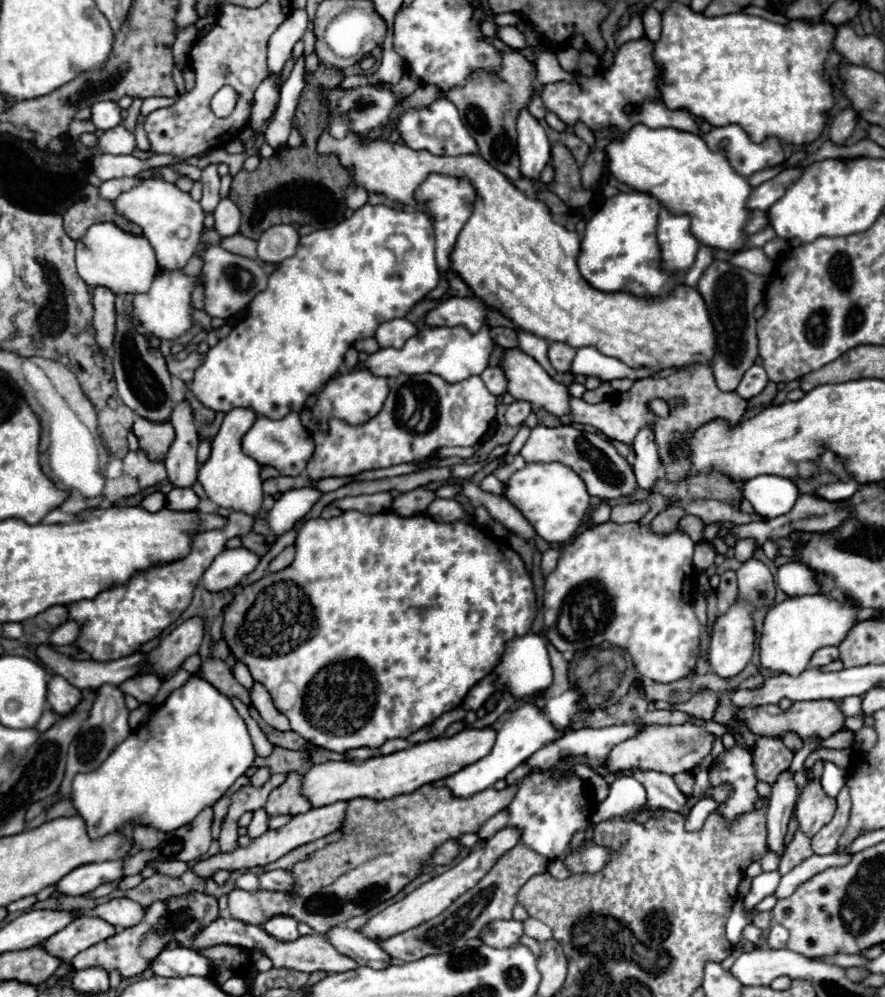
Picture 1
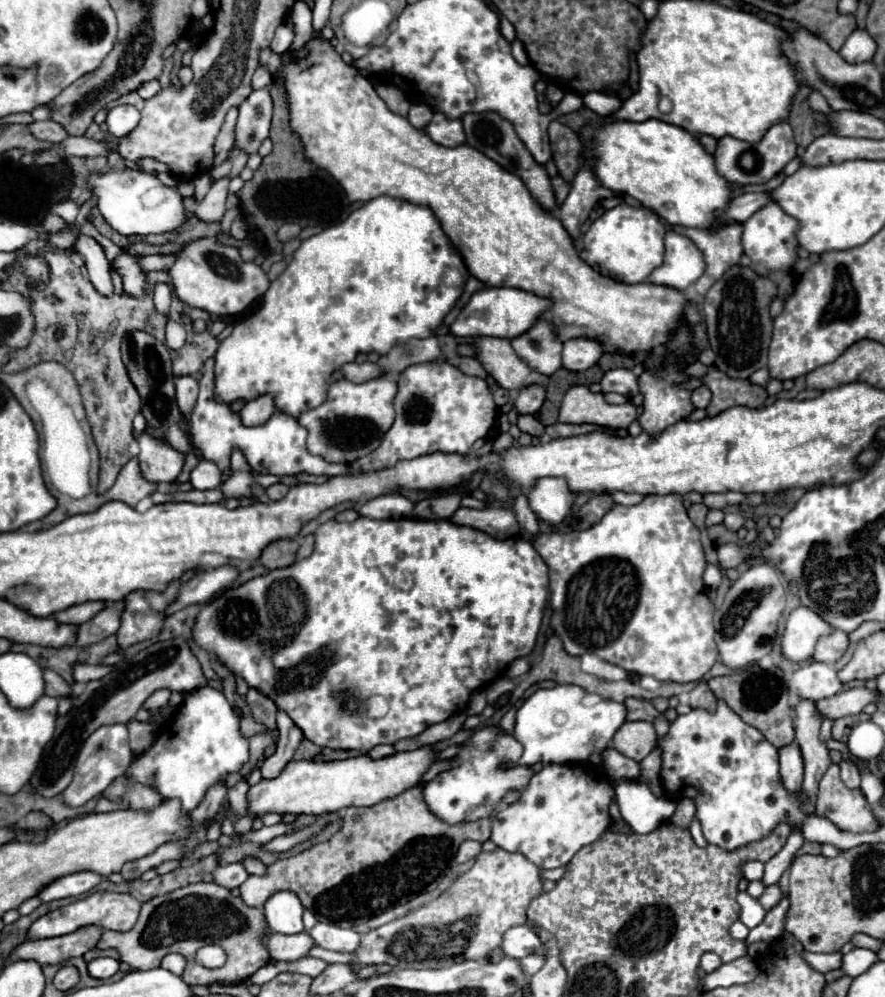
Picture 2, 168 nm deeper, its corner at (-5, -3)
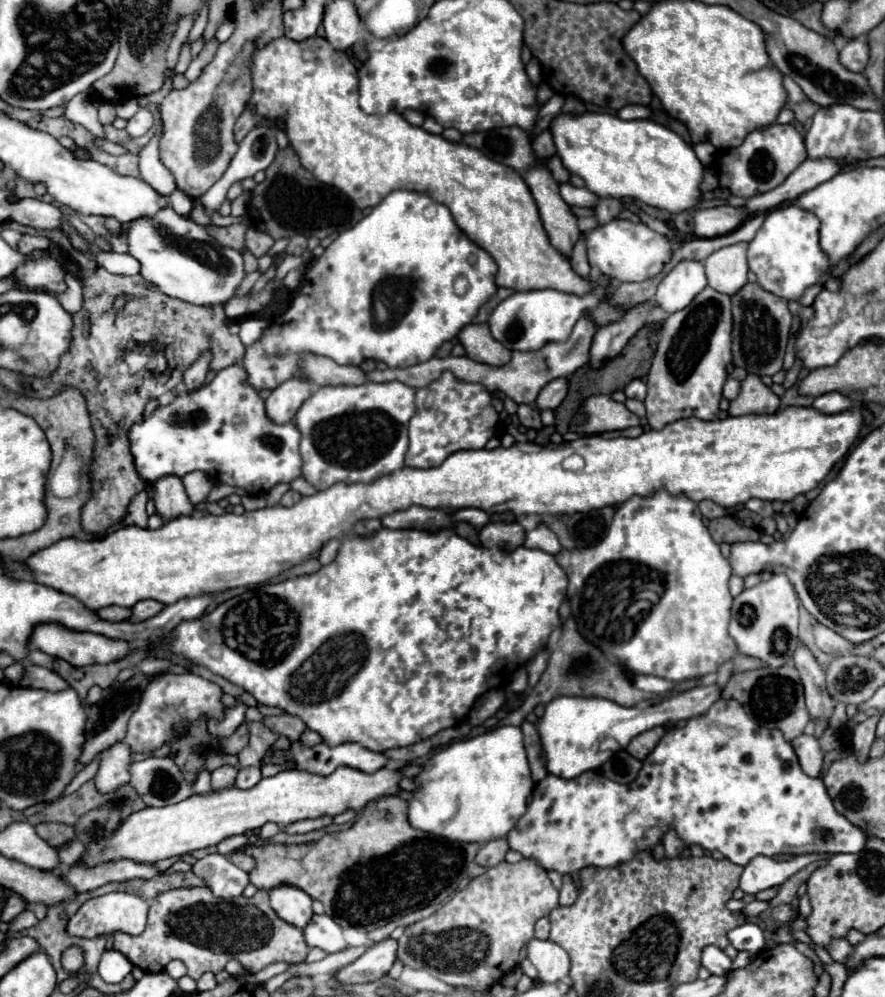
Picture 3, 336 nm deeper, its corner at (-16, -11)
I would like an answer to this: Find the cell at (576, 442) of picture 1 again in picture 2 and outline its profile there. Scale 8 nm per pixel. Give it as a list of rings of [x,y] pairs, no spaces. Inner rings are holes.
[[[519,415],[517,425],[519,425],[521,431],[525,431],[525,433],[529,433],[529,435],[533,435],[533,437],[545,435],[545,427],[543,427],[533,415]]]

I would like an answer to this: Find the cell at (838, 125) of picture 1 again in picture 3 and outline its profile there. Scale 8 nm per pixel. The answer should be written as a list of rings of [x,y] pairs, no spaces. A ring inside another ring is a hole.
[[[784,77],[784,87],[788,91],[788,103],[800,103],[800,101],[808,101],[802,93],[802,89],[790,79],[790,77]]]

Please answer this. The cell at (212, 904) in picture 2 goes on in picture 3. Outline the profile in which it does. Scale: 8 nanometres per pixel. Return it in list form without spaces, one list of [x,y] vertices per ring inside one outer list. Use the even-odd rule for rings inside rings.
[[[208,887],[172,889],[168,893],[160,893],[160,897],[156,897],[150,905],[144,933],[136,937],[116,933],[114,949],[146,973],[160,973],[172,959],[180,959],[188,967],[188,977],[194,981],[198,981],[206,971],[216,975],[224,971],[224,967],[230,975],[243,976],[242,967],[250,973],[258,973],[278,961],[300,963],[308,953],[302,931],[276,917],[266,891],[256,891],[250,899],[242,895],[234,899],[220,899],[214,897]]]

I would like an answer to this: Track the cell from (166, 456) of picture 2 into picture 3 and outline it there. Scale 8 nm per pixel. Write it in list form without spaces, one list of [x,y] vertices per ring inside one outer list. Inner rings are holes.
[[[176,475],[160,477],[156,483],[152,483],[150,497],[156,503],[156,513],[162,515],[164,521],[170,521],[172,517],[180,515],[192,515],[194,505],[188,501],[184,483]]]

